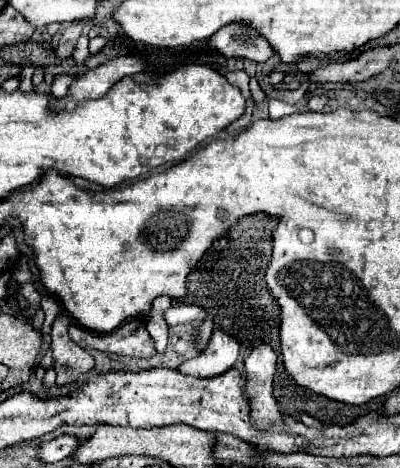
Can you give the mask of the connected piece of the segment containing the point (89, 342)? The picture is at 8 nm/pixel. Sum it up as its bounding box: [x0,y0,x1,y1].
[70,320,154,358]

